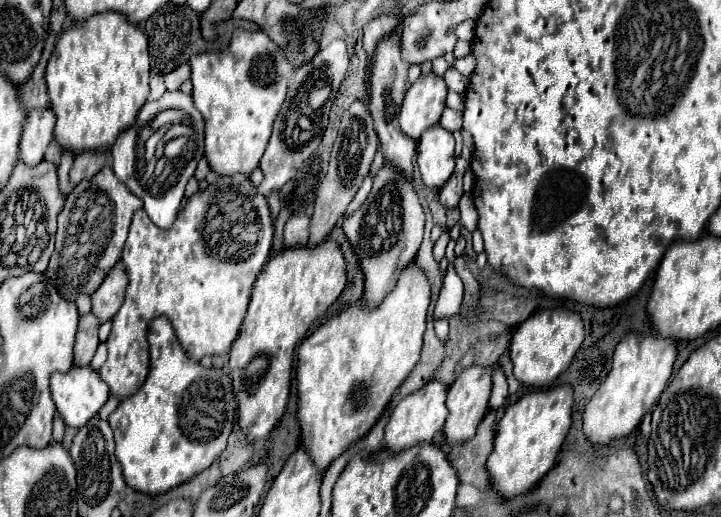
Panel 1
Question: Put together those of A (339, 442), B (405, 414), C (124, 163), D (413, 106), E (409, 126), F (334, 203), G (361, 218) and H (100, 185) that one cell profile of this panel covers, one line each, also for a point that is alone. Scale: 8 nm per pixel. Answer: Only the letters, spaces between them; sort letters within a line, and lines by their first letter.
A
B
C
D E
F
G
H

